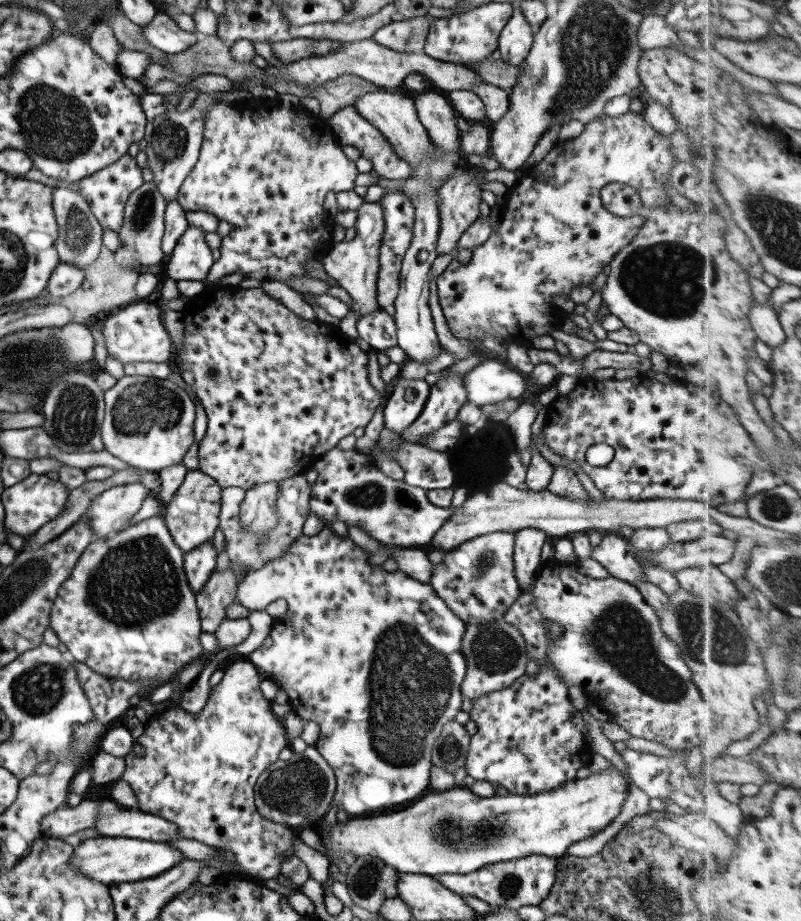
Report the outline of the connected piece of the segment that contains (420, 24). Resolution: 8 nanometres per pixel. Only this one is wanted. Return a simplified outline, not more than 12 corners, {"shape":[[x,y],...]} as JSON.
{"shape":[[427,15],[391,22],[372,39],[399,53],[422,53]]}

